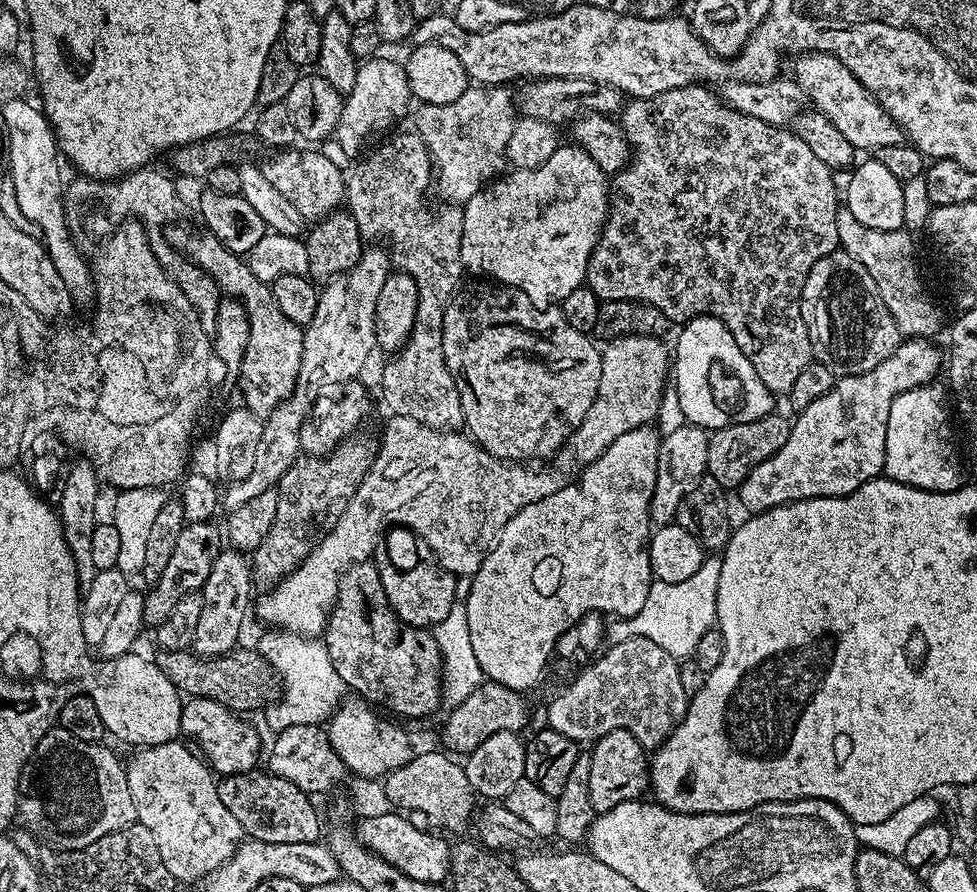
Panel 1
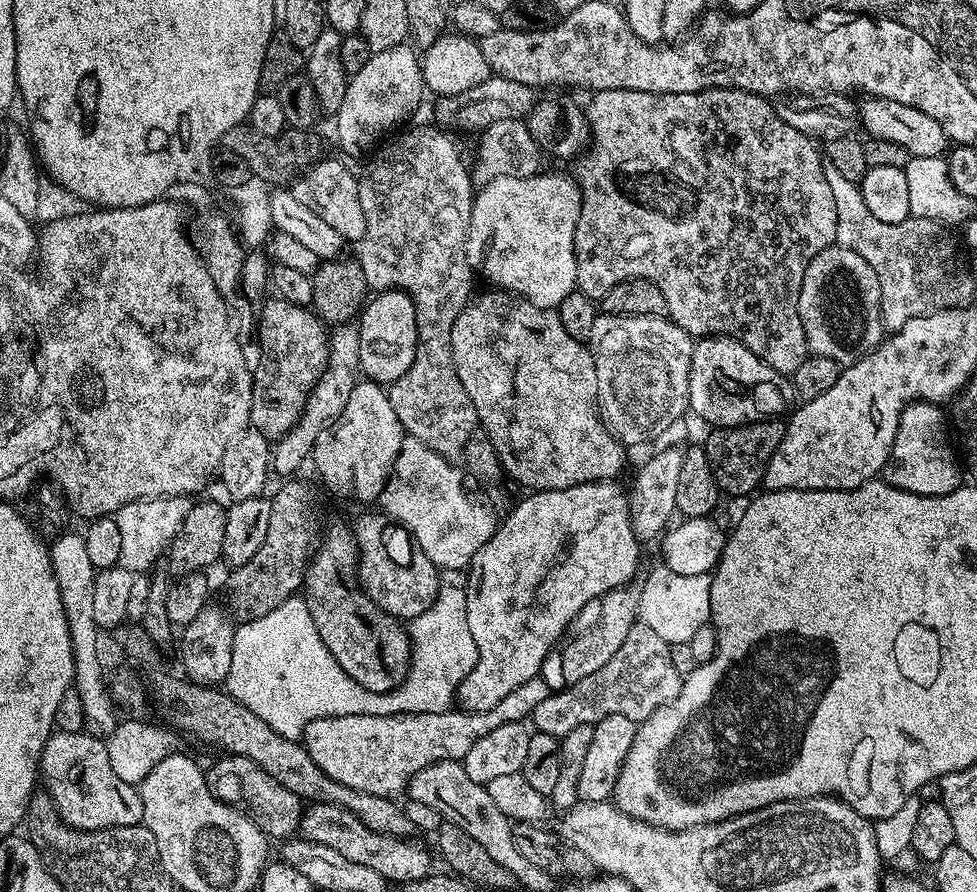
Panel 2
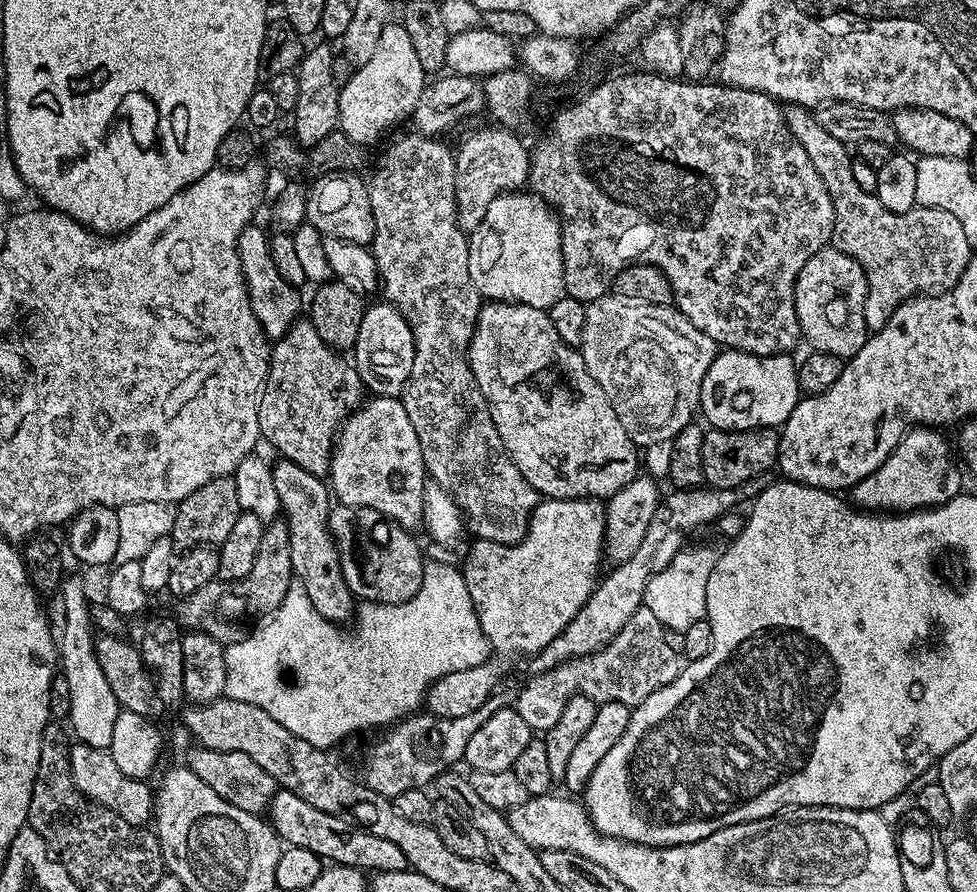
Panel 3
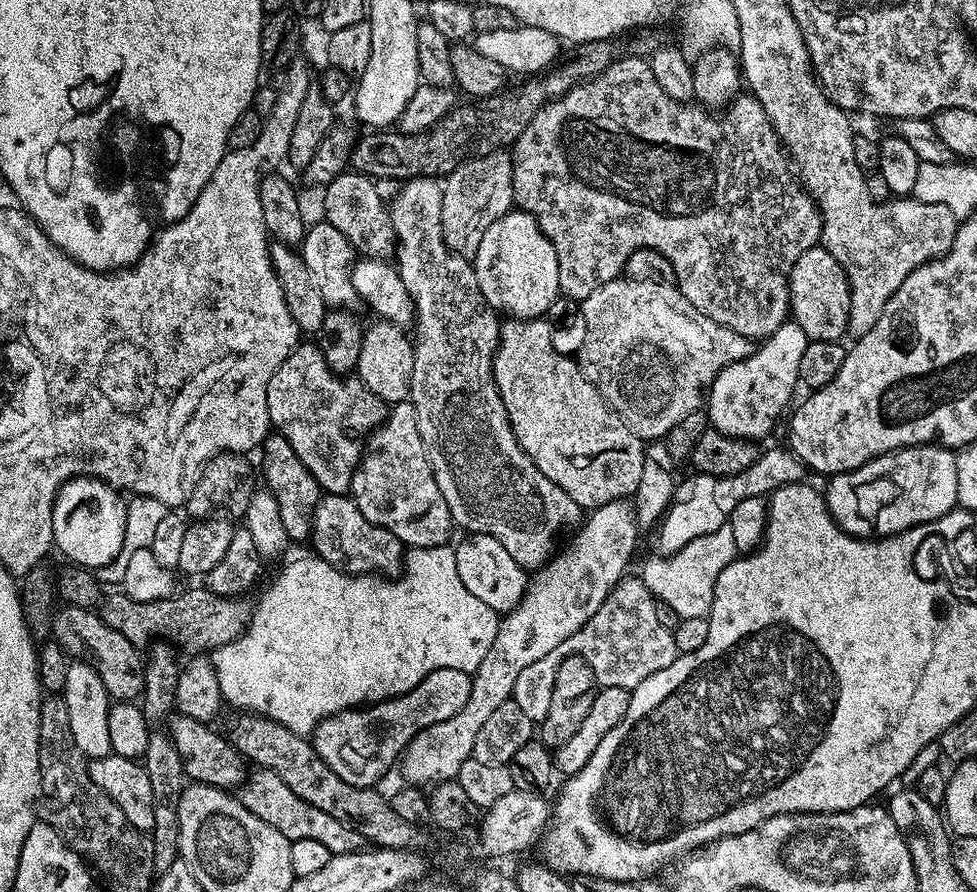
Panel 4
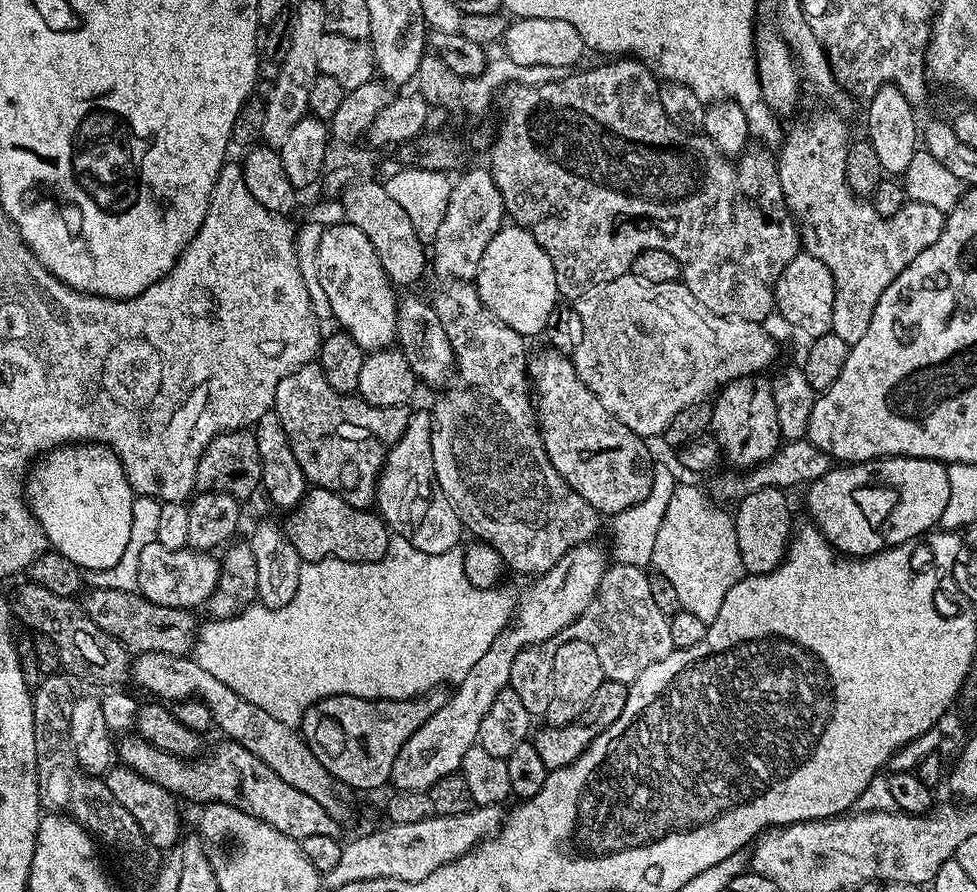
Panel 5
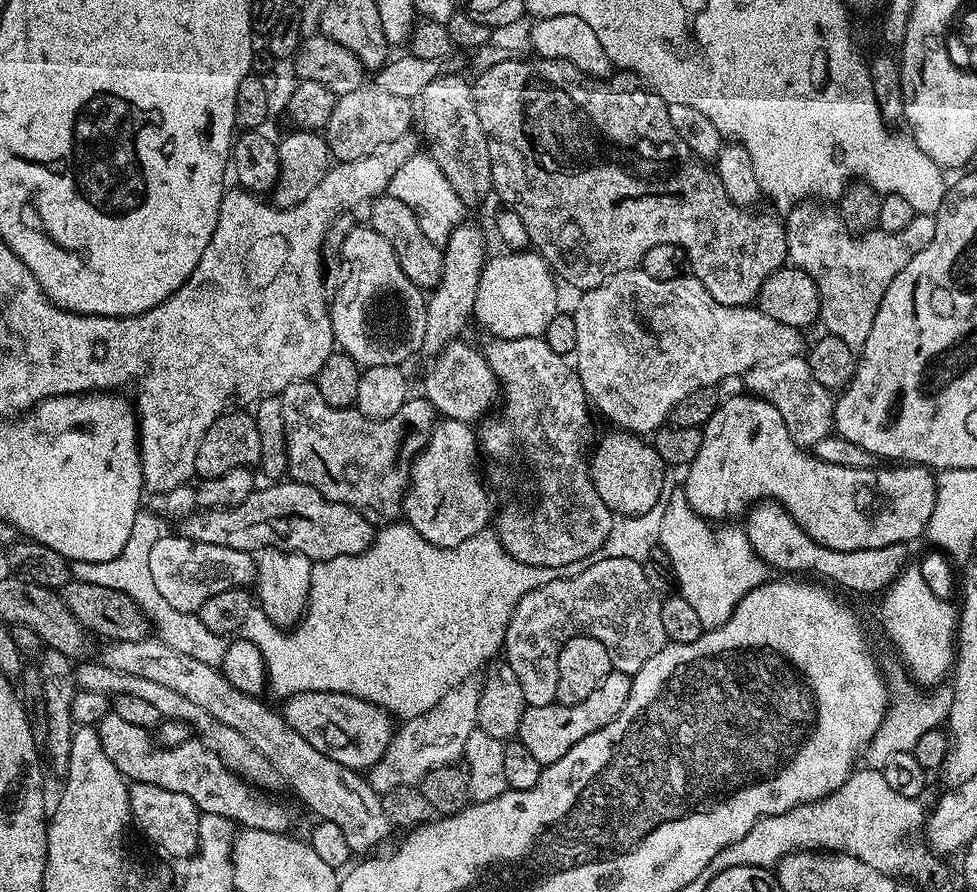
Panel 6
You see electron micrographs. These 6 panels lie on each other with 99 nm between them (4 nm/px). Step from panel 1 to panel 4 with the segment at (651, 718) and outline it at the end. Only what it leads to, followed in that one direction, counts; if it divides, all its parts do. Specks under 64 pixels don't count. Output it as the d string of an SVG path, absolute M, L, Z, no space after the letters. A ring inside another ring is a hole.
M625 575L614 586L606 602L598 606L598 614L594 614L594 618L590 618L586 626L582 626L582 630L570 634L570 638L554 646L554 650L550 650L546 658L538 658L538 662L526 666L526 670L518 674L512 699L522 710L522 714L526 714L526 718L539 722L548 717L550 697L554 695L554 678L558 674L558 666L562 666L567 656L581 656L590 670L594 670L594 678L600 688L622 686L629 690L646 682L650 674L666 670L666 666L676 660L678 653L674 646L672 628L664 625L664 620L660 617L657 597L652 595L639 575L632 575Z

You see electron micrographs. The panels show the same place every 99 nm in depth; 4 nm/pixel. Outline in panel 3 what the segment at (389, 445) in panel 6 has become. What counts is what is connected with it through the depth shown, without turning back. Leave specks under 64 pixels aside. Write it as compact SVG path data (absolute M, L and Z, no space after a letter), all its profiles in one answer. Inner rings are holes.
M300 318L280 340L271 345L268 357L268 377L264 383L264 393L260 396L258 406L258 426L260 435L269 440L280 451L285 460L310 470L310 474L324 478L328 475L328 466L338 435L338 429L349 415L356 411L366 399L366 389L358 374L355 363L344 361L345 357L335 348L326 346L318 338L311 319Z

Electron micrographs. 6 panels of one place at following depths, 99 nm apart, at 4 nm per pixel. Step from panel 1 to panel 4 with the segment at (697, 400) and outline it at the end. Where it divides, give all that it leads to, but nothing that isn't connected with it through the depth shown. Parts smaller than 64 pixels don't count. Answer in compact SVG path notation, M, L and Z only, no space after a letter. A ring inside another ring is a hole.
M789 318L748 357L723 368L706 392L709 425L727 436L763 441L763 436L771 434L784 407L793 403L792 391L798 388L800 378L798 366L808 341L806 330Z

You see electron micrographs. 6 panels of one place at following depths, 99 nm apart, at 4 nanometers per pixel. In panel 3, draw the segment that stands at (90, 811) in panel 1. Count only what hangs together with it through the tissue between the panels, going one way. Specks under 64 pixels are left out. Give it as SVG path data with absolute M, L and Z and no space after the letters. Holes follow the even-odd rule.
M76 742L69 747L68 753L70 754L72 781L80 793L93 800L95 804L114 810L131 824L144 826L153 819L154 788L153 785L152 788L148 785L150 783L147 779L135 780L122 774L106 748L95 748Z

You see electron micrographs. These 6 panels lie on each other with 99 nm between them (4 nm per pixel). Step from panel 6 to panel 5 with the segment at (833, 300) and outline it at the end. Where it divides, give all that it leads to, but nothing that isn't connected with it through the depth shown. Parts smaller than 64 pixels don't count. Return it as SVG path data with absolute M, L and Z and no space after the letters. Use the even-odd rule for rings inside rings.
M820 112L794 125L789 132L787 129L779 145L776 169L788 211L800 229L803 251L818 258L818 262L824 262L834 278L831 331L851 346L870 327L882 290L886 290L922 250L938 242L946 214L938 210L938 206L908 202L898 214L882 218L867 199L855 196L846 182L849 143L850 135L843 122L830 112Z

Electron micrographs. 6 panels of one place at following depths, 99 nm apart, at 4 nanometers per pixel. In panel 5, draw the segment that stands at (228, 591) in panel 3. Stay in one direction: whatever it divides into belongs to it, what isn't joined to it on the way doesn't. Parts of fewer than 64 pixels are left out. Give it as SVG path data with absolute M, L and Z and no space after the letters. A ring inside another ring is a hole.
M89 587L87 591L83 593L82 607L90 622L94 622L98 630L110 634L110 638L128 649L129 653L169 652L175 656L191 653L192 645L196 643L198 620L192 617L195 615L189 609L158 606L140 595L139 591L94 587Z

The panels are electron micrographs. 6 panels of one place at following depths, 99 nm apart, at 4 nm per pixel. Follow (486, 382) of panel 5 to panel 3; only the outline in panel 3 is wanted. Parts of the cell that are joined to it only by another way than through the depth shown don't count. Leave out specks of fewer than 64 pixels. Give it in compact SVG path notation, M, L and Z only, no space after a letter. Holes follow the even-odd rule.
M419 134L411 135L404 136L401 140L396 140L389 146L388 153L381 158L380 165L377 166L372 180L369 179L367 181L370 210L374 214L374 238L370 245L370 251L380 275L379 287L382 289L382 292L384 288L383 299L387 303L393 304L399 310L402 318L406 318L406 322L414 334L414 350L416 351L414 354L414 370L410 370L410 378L404 387L402 399L406 406L406 414L410 414L410 422L414 426L414 434L418 434L418 442L422 446L422 458L424 459L427 475L431 477L439 488L446 490L450 494L450 498L460 507L460 514L464 518L467 531L469 533L472 531L471 535L477 540L489 540L499 544L516 544L527 534L528 520L542 497L539 492L534 490L534 486L530 486L530 482L526 482L526 478L522 478L518 466L514 466L514 462L506 454L506 450L502 446L502 438L498 438L498 430L494 430L494 418L490 418L490 410L488 409L486 398L482 394L482 390L478 390L468 365L466 353L468 344L472 341L472 330L476 327L476 319L480 313L482 297L470 278L468 236L460 229L460 223L456 217L456 195L454 194L456 158L453 149L451 147L448 149L443 144L445 142L443 139ZM480 440L490 440L492 443L492 456L480 456Z

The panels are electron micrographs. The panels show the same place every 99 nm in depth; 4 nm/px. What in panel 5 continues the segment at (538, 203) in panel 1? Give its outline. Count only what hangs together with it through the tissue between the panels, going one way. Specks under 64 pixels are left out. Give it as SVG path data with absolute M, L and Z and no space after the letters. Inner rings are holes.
M499 228L494 238L490 238L490 246L486 246L482 262L478 262L474 283L490 314L525 338L539 337L550 314L558 307L556 275L550 254L546 254L546 250L534 242L534 234L524 228Z

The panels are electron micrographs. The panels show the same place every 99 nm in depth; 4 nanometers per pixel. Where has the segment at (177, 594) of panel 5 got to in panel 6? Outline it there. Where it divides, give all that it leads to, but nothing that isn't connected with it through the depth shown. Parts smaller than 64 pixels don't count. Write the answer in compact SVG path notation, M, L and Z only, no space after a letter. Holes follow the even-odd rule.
M164 534L158 542L154 542L154 550L150 550L150 574L154 577L158 592L162 594L162 598L166 598L166 602L170 602L170 606L174 606L174 610L199 613L206 598L214 598L214 594L222 594L222 590L251 585L251 580L253 583L257 579L257 561L251 552L234 550L230 546L214 546L206 542L188 540L179 534L173 536Z

